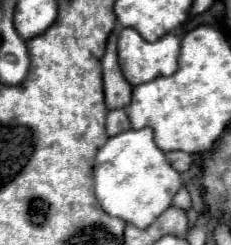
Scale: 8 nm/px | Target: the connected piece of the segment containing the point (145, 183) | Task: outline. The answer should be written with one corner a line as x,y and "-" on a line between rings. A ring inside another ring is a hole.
149,127
139,131
129,129
109,137
95,157
95,197
99,205
111,217
119,217
139,229
149,227
157,215
167,211
181,187
181,175
167,163
165,153
155,145

